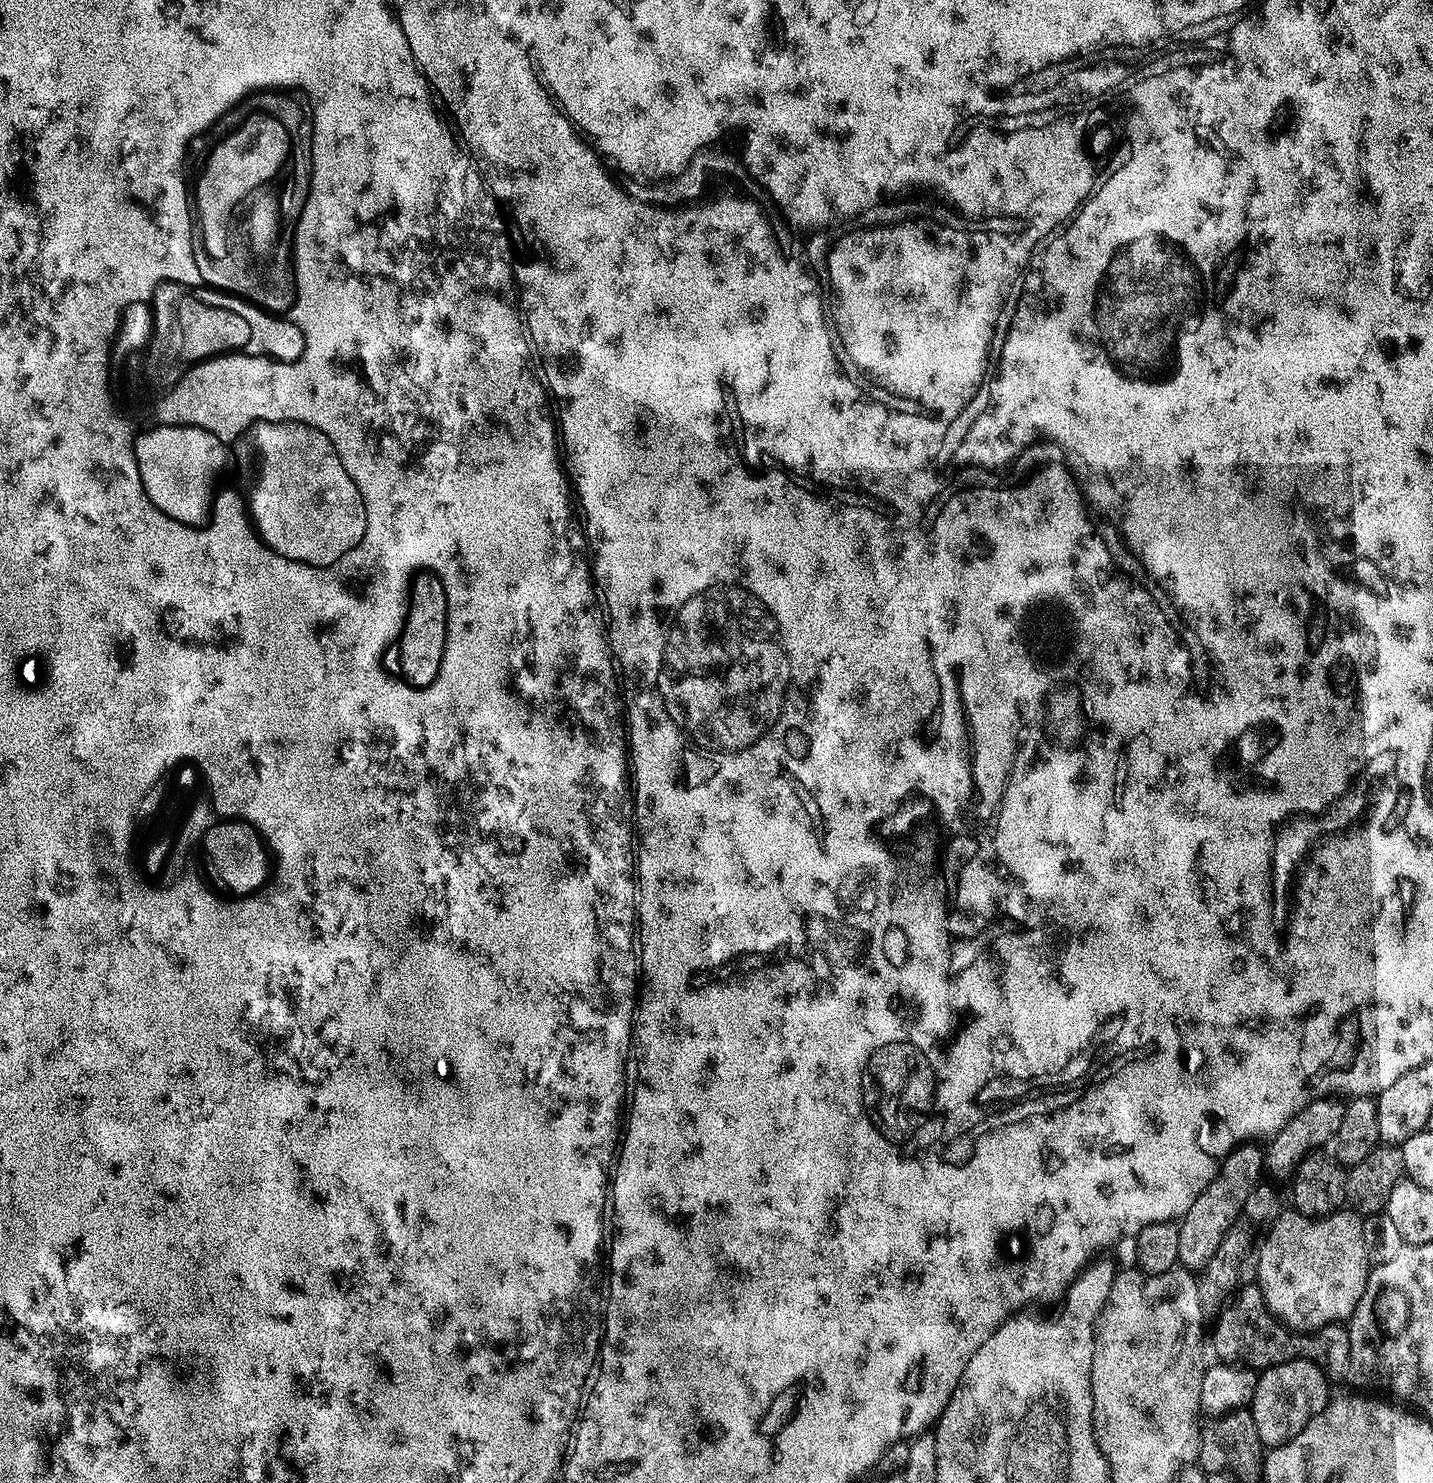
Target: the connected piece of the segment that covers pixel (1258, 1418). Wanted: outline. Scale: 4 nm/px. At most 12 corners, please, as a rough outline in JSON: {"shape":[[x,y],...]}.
{"shape":[[1312,1360],[1259,1373],[1250,1411],[1271,1450],[1302,1434],[1329,1402]]}

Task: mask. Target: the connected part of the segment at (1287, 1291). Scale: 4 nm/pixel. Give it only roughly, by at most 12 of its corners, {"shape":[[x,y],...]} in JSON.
{"shape":[[1360,1213],[1273,1222],[1265,1308],[1311,1334],[1348,1321],[1370,1271]]}

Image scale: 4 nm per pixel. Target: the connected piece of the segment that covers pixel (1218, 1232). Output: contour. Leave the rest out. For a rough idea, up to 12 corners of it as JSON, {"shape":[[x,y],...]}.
{"shape":[[1245,1142],[1178,1223],[1179,1267],[1199,1273],[1244,1211],[1265,1149]]}

